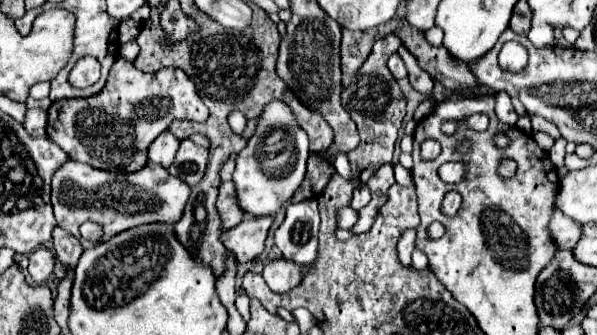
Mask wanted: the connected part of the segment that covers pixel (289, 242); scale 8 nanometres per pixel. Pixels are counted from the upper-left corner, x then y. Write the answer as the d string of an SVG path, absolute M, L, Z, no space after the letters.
M304 199L286 207L286 219L274 233L274 243L284 257L298 263L312 263L318 247L318 203Z

